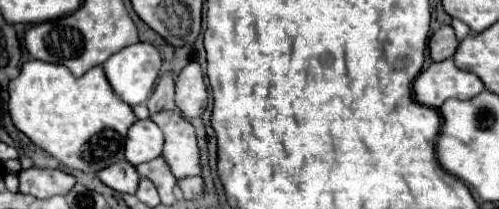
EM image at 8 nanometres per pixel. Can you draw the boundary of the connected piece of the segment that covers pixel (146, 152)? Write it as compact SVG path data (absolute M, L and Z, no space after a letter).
M137 121L127 135L125 143L125 157L133 165L141 165L147 161L153 161L163 151L163 133L161 129L151 121Z

